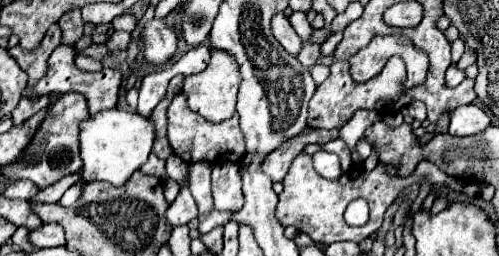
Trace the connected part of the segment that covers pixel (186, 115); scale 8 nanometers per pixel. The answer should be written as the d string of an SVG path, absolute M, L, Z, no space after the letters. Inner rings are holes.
M183 92L177 94L167 108L167 136L169 136L169 144L175 152L175 156L179 156L187 164L193 164L199 160L207 160L211 164L239 162L243 158L243 150L245 150L245 140L243 140L243 132L239 128L237 114L219 124L207 122L203 116L191 112L187 108L187 96L183 96ZM219 158L225 158L225 160L219 160Z

